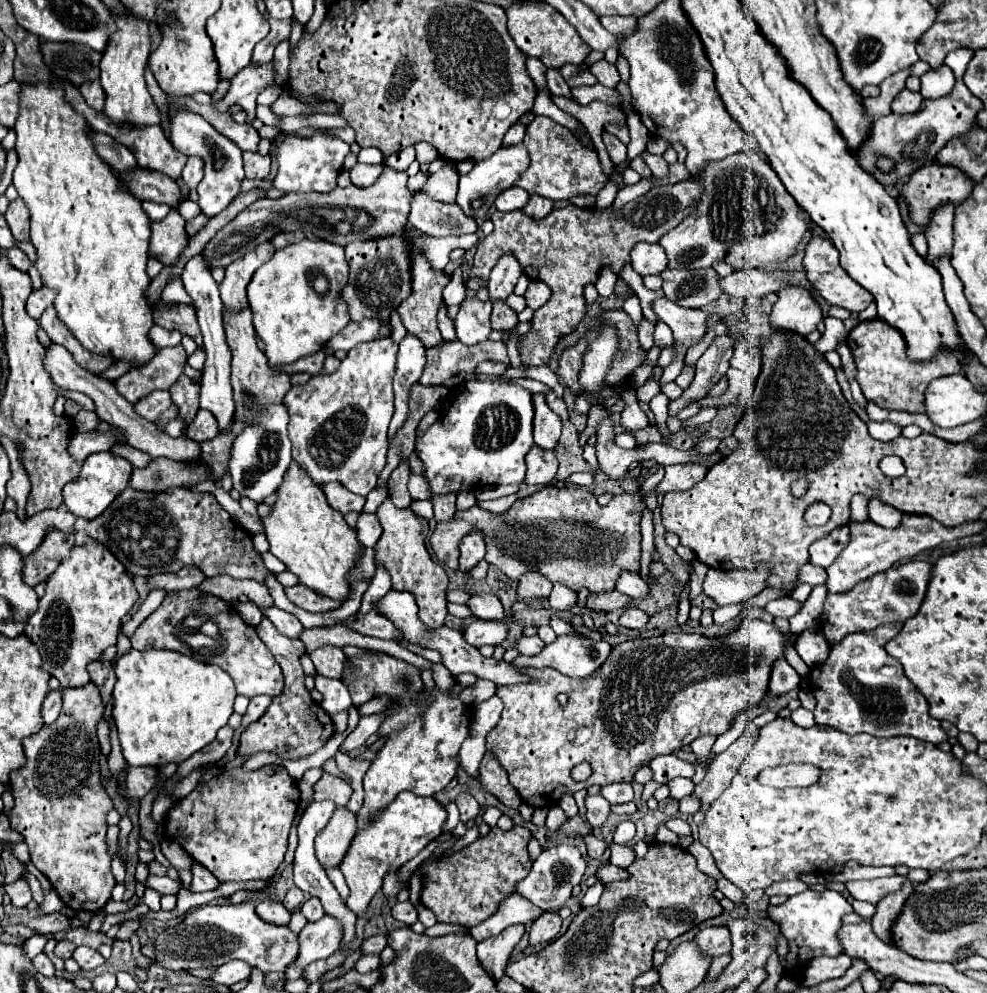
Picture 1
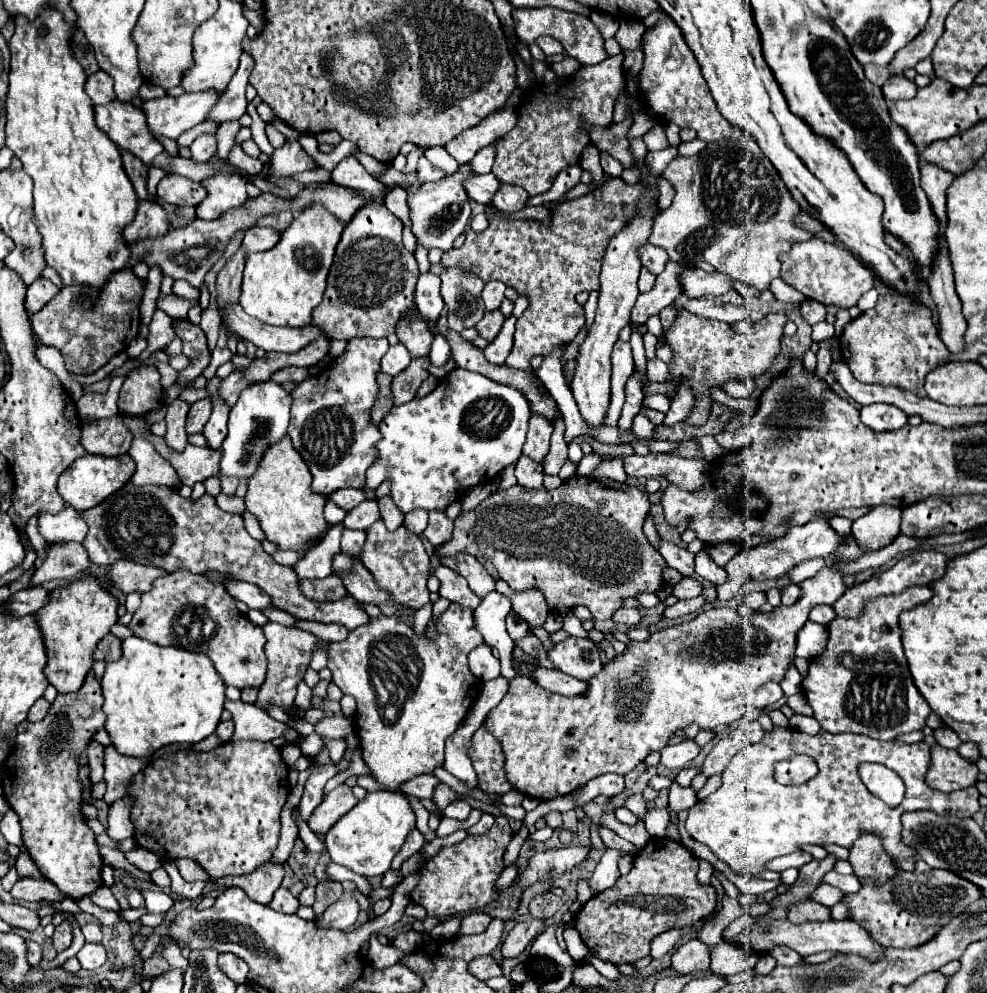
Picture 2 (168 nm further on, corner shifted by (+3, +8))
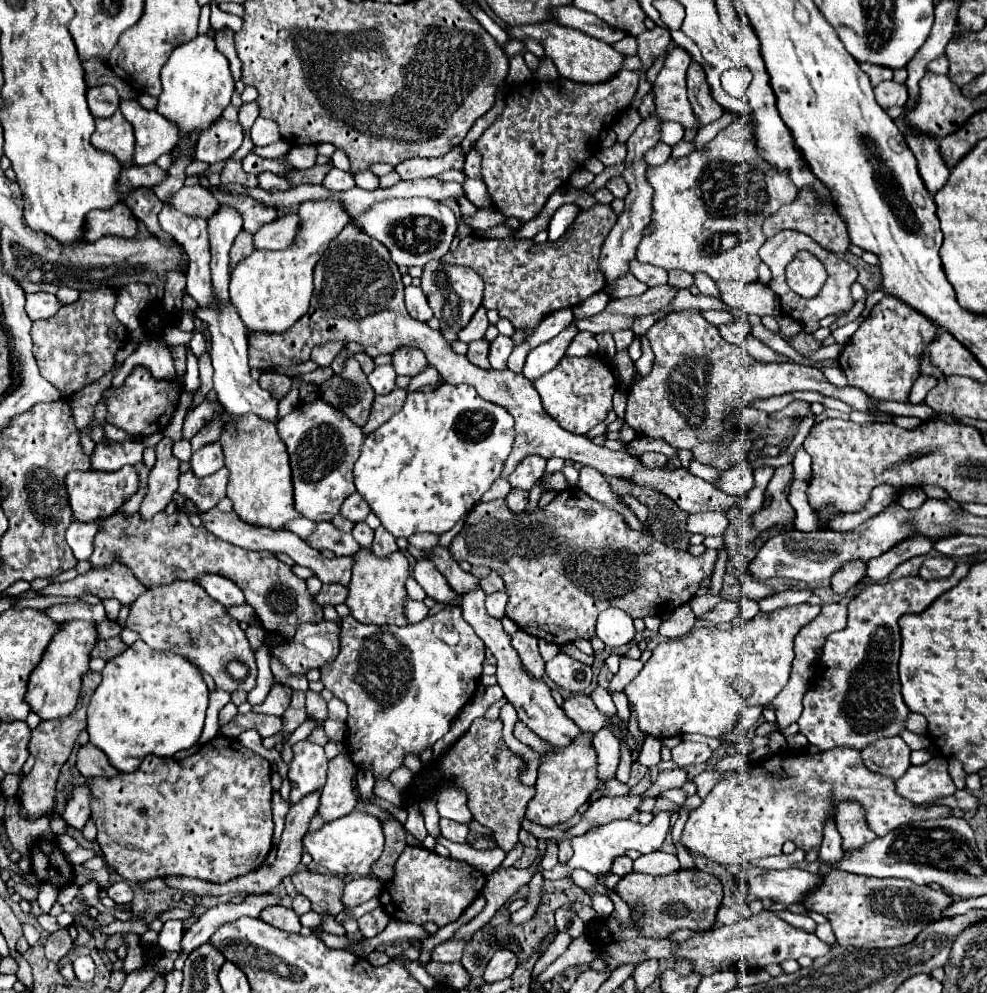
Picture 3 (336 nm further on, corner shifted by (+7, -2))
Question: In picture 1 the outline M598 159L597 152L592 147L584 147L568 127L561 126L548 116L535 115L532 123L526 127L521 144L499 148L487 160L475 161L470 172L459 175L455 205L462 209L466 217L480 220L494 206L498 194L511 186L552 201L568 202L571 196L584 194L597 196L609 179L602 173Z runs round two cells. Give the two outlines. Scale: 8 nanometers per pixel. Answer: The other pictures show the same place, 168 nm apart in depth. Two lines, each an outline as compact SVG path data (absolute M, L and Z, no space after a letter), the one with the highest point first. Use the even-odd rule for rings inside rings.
M535 115L532 123L526 127L521 144L529 155L529 165L519 174L519 178L515 179L514 187L524 190L527 194L538 194L552 201L568 202L571 196L597 196L598 191L608 182L609 177L602 173L597 152L592 147L584 147L568 127L561 126L548 116Z
M523 144L499 148L487 160L475 161L474 167L470 172L459 175L455 205L462 209L466 217L472 217L474 220L484 218L489 209L494 206L494 199L496 199L498 194L514 186L515 179L519 178L519 174L522 174L522 171L525 171L528 165L529 155Z

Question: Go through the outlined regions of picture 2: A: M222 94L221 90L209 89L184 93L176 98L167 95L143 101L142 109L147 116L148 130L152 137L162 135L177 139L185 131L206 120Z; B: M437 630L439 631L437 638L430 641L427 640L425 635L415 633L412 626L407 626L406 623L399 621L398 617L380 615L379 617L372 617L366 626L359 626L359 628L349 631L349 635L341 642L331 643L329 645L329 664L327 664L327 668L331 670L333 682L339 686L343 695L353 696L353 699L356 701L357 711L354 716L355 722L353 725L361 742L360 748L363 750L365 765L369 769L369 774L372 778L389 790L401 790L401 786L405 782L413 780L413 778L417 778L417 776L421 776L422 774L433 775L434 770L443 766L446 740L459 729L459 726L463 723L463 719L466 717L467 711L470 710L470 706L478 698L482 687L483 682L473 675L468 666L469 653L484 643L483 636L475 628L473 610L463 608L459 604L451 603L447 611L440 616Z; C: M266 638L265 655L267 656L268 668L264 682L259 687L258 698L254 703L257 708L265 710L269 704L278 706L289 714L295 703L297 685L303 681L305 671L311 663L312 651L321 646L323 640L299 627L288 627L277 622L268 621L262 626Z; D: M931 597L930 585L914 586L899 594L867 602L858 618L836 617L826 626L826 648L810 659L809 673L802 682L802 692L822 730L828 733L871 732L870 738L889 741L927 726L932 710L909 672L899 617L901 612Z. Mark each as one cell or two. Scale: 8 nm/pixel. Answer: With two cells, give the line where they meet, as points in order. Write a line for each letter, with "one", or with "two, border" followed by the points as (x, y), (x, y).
A: one
B: one
C: one
D: one

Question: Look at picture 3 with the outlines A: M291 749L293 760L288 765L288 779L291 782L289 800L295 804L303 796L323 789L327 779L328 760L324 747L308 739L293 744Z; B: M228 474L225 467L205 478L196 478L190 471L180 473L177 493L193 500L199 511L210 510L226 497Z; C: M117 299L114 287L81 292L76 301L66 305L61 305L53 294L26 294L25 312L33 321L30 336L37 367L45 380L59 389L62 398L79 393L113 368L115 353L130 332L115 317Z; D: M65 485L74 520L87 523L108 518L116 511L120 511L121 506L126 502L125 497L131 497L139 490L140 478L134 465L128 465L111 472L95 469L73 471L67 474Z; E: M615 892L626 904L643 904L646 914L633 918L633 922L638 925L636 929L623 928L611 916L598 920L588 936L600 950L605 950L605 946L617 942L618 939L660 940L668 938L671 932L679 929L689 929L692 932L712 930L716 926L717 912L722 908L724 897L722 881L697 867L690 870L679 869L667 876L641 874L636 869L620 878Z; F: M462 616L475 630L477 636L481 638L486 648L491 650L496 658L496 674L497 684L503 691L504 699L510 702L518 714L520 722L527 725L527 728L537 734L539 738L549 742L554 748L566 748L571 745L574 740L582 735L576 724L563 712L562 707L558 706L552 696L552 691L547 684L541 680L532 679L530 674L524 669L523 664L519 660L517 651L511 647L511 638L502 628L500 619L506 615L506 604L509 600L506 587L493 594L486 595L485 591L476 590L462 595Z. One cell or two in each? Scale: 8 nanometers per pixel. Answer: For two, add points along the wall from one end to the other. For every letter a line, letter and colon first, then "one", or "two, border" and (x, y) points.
A: one
B: one
C: two, border (62, 306), (49, 317), (37, 319), (33, 322)
D: one
E: one
F: two, border (486, 595), (483, 603), (486, 612), (499, 619)

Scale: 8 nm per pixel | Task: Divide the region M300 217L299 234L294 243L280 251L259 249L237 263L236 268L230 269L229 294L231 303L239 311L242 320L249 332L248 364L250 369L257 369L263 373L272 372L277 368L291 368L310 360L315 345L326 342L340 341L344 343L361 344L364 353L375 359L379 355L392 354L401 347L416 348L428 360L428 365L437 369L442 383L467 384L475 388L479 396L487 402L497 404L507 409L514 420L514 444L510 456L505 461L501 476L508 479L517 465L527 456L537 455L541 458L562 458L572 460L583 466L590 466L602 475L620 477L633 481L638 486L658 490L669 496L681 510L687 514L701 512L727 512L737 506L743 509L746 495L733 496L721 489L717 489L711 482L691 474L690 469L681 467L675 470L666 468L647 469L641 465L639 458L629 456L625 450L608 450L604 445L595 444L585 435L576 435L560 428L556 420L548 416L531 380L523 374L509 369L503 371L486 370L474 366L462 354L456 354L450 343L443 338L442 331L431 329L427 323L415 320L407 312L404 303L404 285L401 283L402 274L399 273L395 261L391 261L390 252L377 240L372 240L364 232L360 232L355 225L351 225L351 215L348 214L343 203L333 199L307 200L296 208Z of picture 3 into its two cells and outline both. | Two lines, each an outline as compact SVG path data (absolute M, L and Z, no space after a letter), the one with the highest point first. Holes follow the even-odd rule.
M333 199L307 200L296 210L300 217L300 229L294 243L280 251L256 249L247 258L237 263L236 268L230 269L231 303L235 306L236 311L239 311L240 320L245 324L248 332L286 332L288 328L295 325L301 316L306 315L314 290L315 264L322 259L331 240L334 240L343 231L343 228L347 227L352 218L344 208L344 204Z
M347 224L343 231L339 233L334 240L331 240L327 251L323 254L322 259L315 264L313 284L314 290L310 301L310 308L306 315L301 316L295 325L288 328L286 332L269 333L269 332L249 332L248 339L248 364L250 369L257 369L263 373L272 372L277 368L291 368L302 362L310 360L310 355L315 345L326 342L340 341L344 343L361 344L364 353L370 358L375 359L379 355L392 354L401 347L416 348L428 360L428 365L437 369L441 375L442 383L449 384L467 384L475 388L479 396L487 402L497 404L507 409L514 420L514 444L512 446L510 456L505 461L501 476L508 479L510 474L515 471L517 465L527 456L537 455L541 458L562 458L563 460L572 460L583 466L590 466L599 471L602 475L620 477L633 481L638 486L658 490L669 496L681 510L687 514L697 514L701 512L727 512L730 508L737 506L743 509L746 495L733 496L721 489L717 489L711 482L698 478L691 474L690 469L681 467L675 470L666 468L647 469L641 465L639 458L629 456L625 450L608 450L604 445L595 444L585 435L576 435L560 428L556 420L548 416L539 397L539 393L535 390L531 380L525 378L523 374L515 373L509 369L503 371L486 370L474 366L471 361L467 360L462 354L456 354L450 343L443 338L442 331L431 329L427 323L415 320L407 312L404 303L404 285L401 283L402 274L399 273L395 261L391 261L390 252L387 248L380 244L377 240L372 240L370 236L366 236L364 232L360 232L355 225Z

